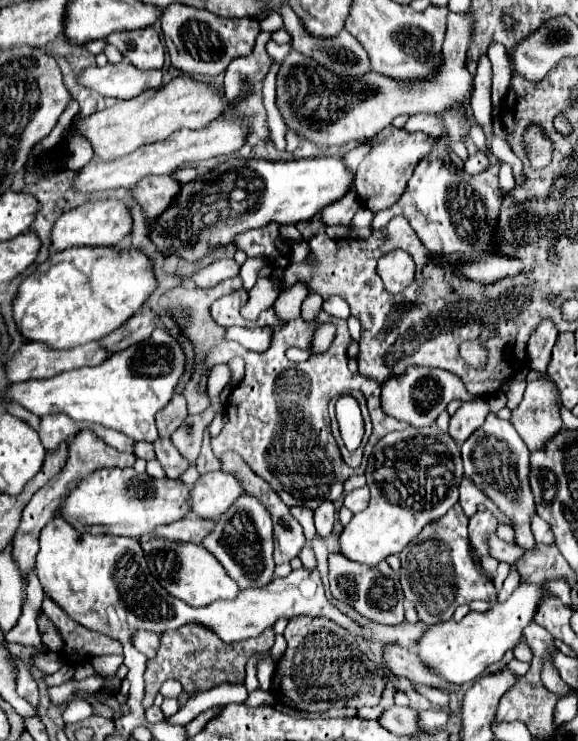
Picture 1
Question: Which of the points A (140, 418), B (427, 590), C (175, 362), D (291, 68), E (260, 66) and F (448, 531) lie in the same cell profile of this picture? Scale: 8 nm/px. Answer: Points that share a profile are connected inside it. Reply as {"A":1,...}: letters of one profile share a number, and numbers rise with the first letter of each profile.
{"A":1,"B":2,"C":1,"D":3,"E":4,"F":2}

